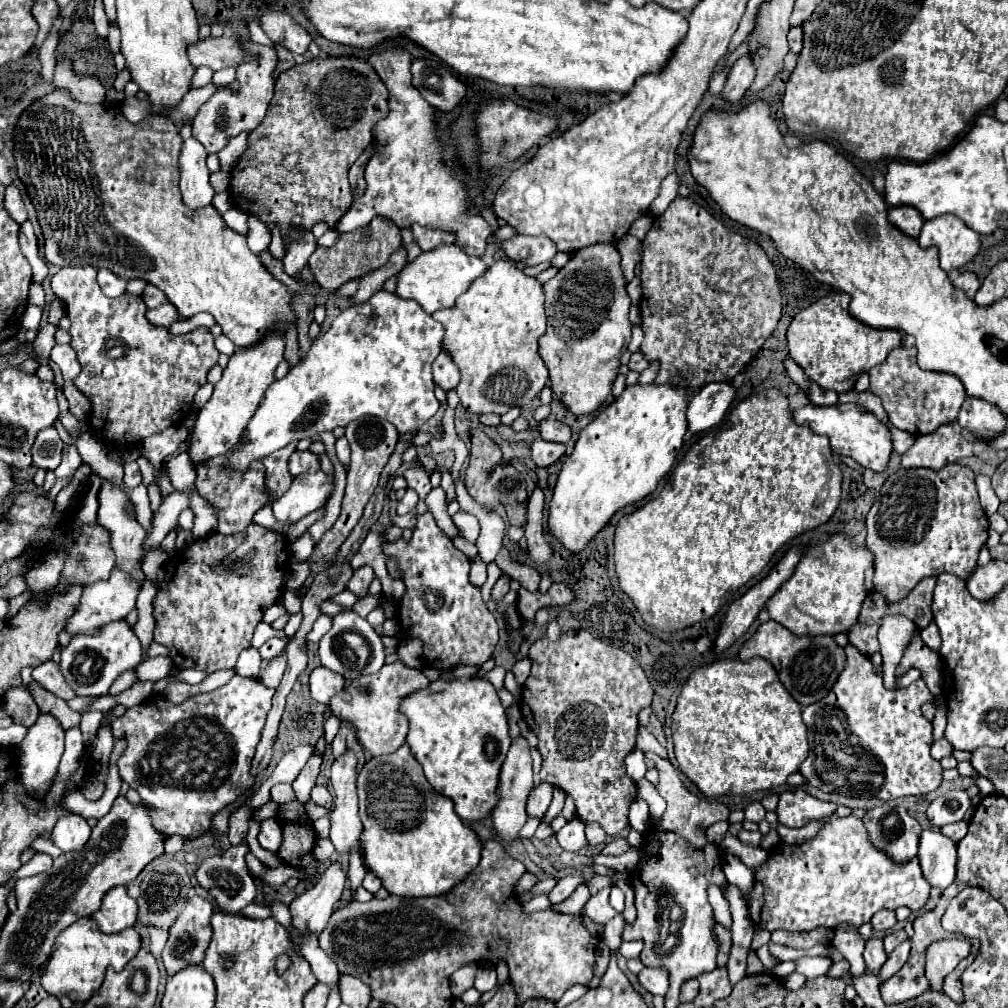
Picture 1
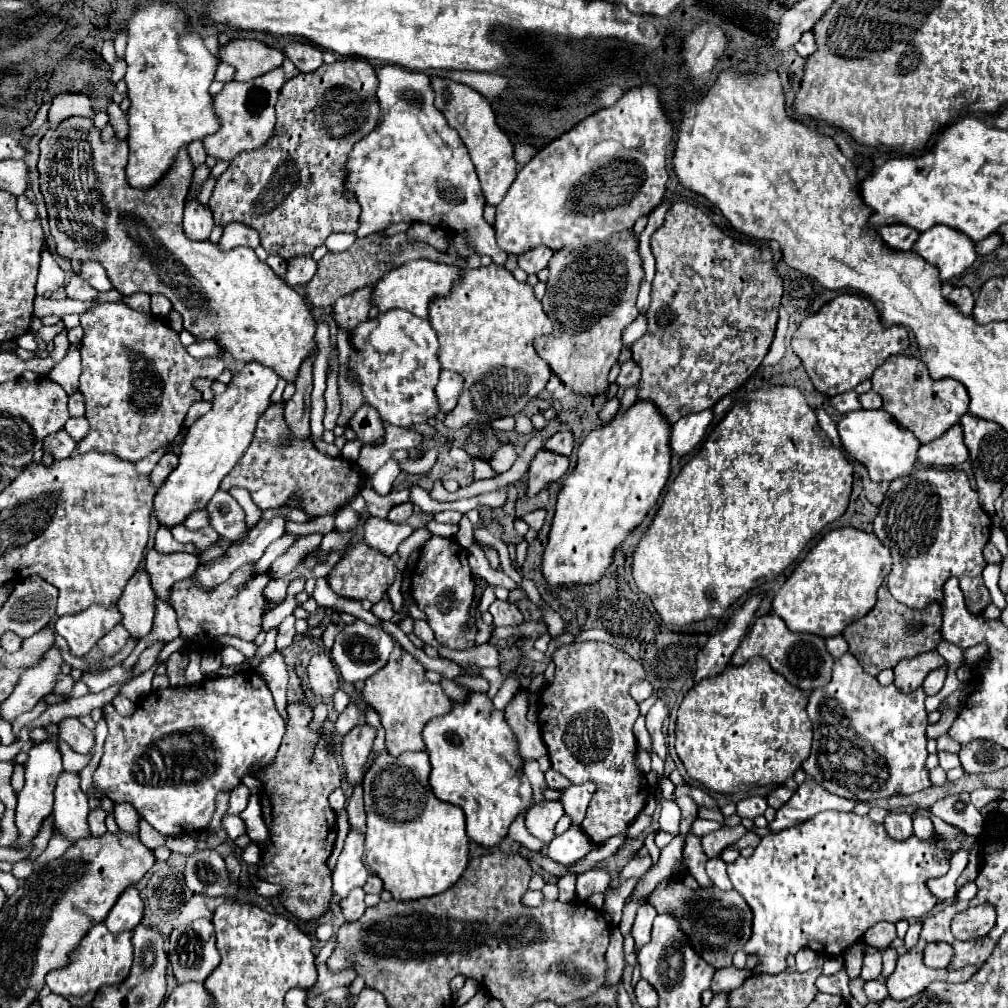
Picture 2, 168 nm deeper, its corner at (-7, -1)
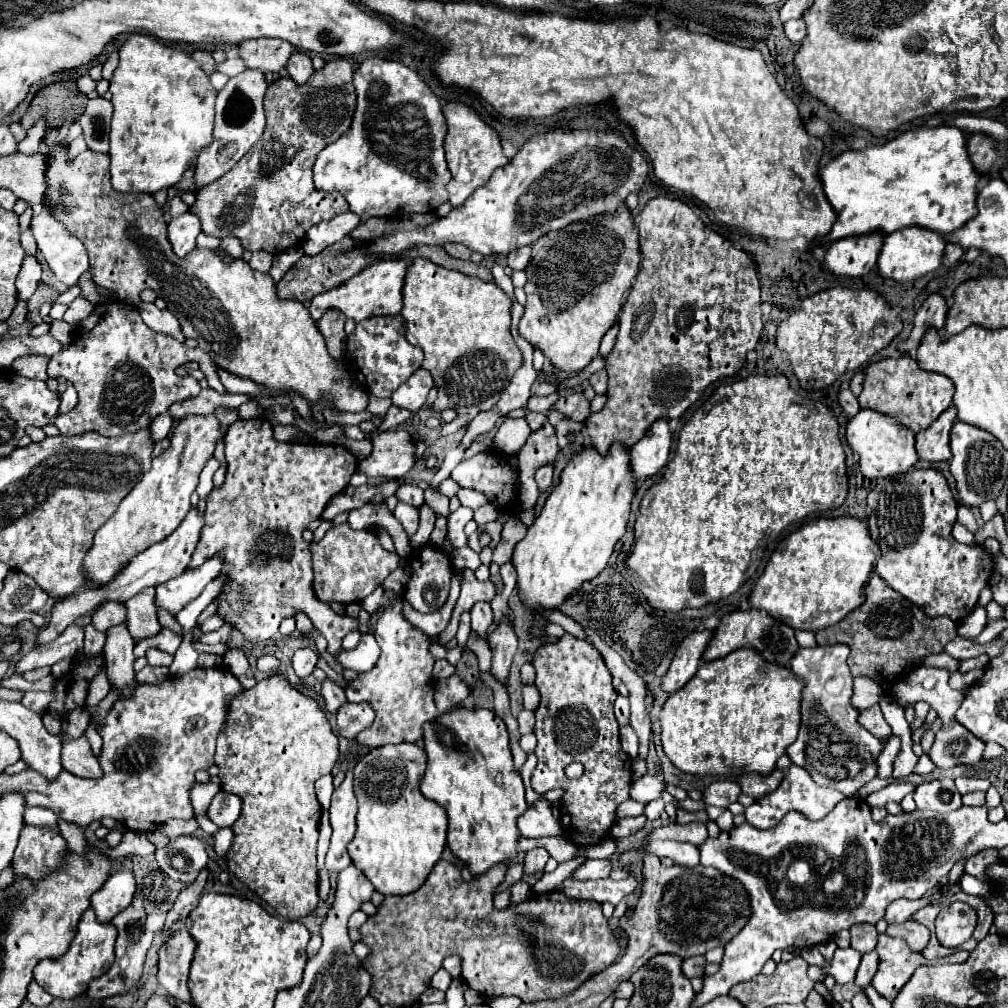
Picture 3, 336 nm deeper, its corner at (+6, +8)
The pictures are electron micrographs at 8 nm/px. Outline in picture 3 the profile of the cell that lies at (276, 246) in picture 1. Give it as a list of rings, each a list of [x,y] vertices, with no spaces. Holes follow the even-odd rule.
[[[252,253],[252,259],[248,261],[248,265],[254,269],[254,271],[262,271],[266,273],[272,265],[272,257],[266,255],[266,253]]]

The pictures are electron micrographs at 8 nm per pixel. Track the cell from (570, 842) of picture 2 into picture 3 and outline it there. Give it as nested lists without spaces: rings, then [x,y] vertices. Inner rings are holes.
[[[532,849],[526,853],[524,857],[524,875],[534,875],[534,873],[542,873],[546,861],[550,859],[546,849]]]

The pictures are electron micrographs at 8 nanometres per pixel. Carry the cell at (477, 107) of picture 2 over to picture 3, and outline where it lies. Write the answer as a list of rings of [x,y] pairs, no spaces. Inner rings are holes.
[[[448,101],[444,105],[444,117],[446,117],[446,123],[448,123],[448,135],[446,135],[444,149],[446,149],[448,169],[452,173],[452,181],[446,185],[446,189],[450,193],[448,201],[452,203],[452,207],[458,207],[478,187],[482,187],[498,167],[506,167],[508,159],[502,153],[502,143],[500,143],[498,133],[492,127],[488,127],[464,103]]]

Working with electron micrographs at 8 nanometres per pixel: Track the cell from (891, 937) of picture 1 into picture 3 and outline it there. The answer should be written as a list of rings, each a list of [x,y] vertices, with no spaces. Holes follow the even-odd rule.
[[[870,951],[870,953],[862,955],[862,963],[860,963],[860,967],[858,967],[858,973],[856,973],[854,983],[856,983],[860,989],[868,987],[870,981],[872,981],[872,977],[874,977],[874,973],[876,973],[876,969],[878,969],[878,953],[876,953],[876,951]]]

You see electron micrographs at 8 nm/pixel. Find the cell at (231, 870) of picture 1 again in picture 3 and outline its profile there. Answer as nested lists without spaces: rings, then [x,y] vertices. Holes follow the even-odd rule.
[[[176,837],[162,849],[154,853],[156,863],[164,875],[186,885],[194,883],[200,869],[206,867],[208,855],[200,839],[196,837]]]

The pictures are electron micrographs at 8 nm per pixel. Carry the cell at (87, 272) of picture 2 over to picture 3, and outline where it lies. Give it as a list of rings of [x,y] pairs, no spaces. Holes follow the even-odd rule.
[[[48,209],[32,217],[30,229],[54,275],[68,287],[74,287],[78,277],[88,269],[88,253],[82,241],[70,235]]]

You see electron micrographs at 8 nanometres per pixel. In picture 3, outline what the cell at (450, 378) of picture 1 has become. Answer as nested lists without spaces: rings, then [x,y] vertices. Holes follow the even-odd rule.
[[[418,369],[404,385],[400,385],[392,393],[390,401],[392,401],[392,405],[408,409],[410,413],[418,413],[418,409],[422,409],[430,389],[432,389],[430,373],[426,373],[426,369]]]

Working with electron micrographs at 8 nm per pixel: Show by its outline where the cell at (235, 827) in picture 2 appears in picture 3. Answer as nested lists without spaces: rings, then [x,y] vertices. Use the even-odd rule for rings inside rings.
[[[194,783],[190,789],[190,803],[196,813],[206,815],[206,807],[210,805],[212,797],[218,793],[218,783]]]

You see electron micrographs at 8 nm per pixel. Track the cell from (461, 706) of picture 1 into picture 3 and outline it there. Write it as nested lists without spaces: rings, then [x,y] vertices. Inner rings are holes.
[[[456,707],[426,723],[424,749],[428,765],[420,791],[426,799],[446,809],[450,821],[446,845],[450,851],[474,877],[486,873],[496,863],[514,859],[520,839],[516,819],[528,805],[522,779],[514,769],[504,721],[488,709]]]

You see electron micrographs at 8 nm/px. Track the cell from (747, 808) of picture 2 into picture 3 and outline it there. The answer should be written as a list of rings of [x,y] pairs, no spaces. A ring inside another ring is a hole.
[[[714,781],[710,783],[704,793],[702,793],[702,803],[704,805],[716,805],[716,807],[728,807],[730,803],[734,803],[740,795],[740,787],[734,781]]]

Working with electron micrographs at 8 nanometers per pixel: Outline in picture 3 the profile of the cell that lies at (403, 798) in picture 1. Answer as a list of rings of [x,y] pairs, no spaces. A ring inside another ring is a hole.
[[[414,743],[372,749],[354,767],[358,827],[354,839],[348,843],[348,853],[354,865],[382,895],[414,893],[426,881],[426,875],[446,847],[446,811],[420,793],[424,769],[426,751]]]

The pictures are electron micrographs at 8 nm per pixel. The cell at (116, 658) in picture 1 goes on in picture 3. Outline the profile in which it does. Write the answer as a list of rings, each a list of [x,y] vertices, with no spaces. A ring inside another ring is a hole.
[[[104,603],[102,607],[98,607],[92,615],[92,625],[100,631],[108,631],[110,627],[124,623],[126,621],[126,605],[124,603]]]

